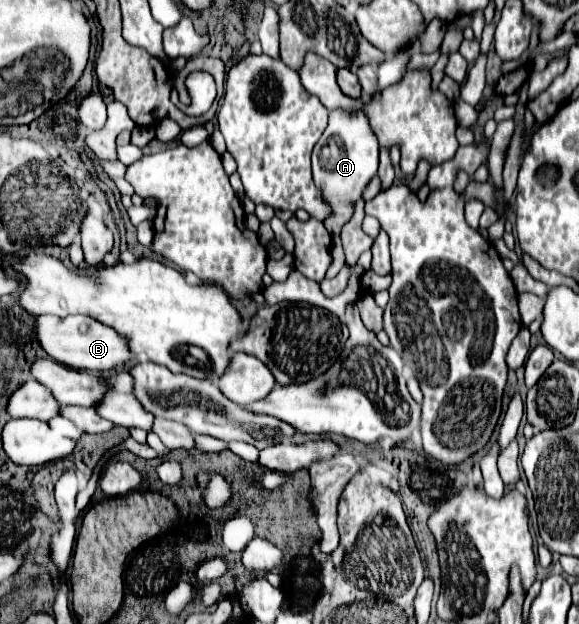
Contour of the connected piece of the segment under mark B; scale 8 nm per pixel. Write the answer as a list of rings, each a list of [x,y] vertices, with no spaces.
[[[39,315],[35,317],[35,335],[41,347],[59,363],[83,369],[83,371],[109,371],[119,365],[127,365],[133,361],[133,351],[129,347],[127,337],[115,333],[113,327],[101,325],[99,321],[87,315],[69,315],[65,319],[55,315]]]

